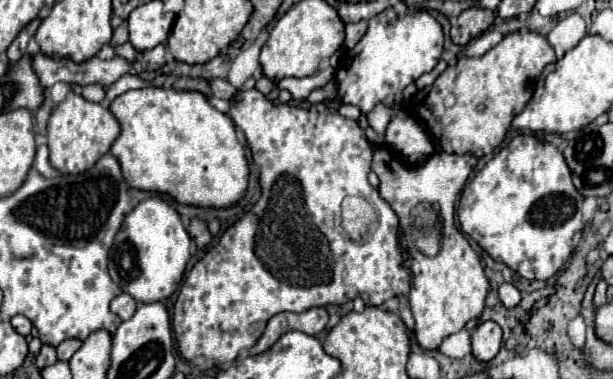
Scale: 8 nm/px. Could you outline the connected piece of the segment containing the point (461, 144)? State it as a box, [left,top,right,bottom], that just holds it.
[419,31,555,155]

